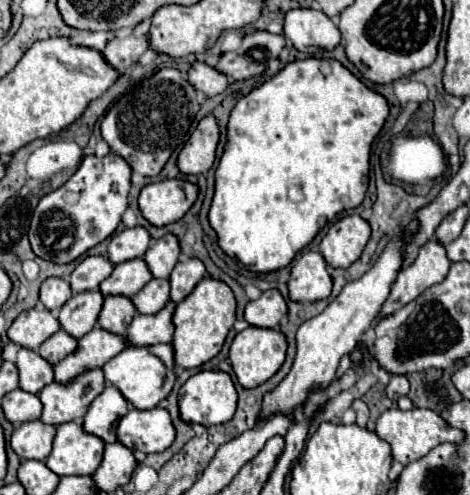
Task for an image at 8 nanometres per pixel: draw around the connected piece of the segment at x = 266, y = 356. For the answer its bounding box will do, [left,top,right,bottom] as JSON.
[229,326,287,388]

